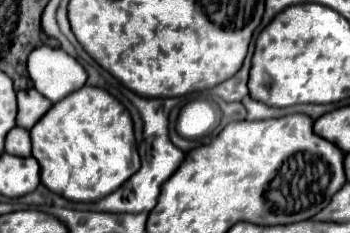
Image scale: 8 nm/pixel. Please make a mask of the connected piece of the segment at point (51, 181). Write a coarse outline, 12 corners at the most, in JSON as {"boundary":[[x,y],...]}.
{"boundary":[[102,88],[30,130],[42,184],[76,202],[138,168],[130,114]]}

